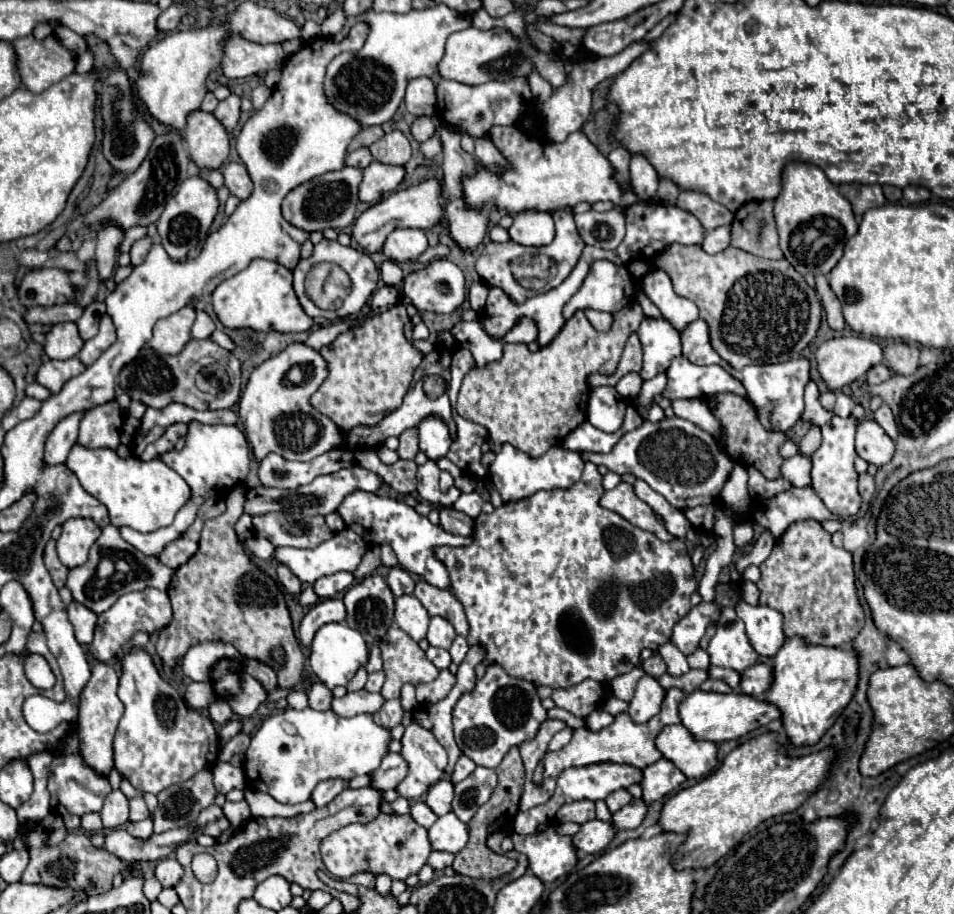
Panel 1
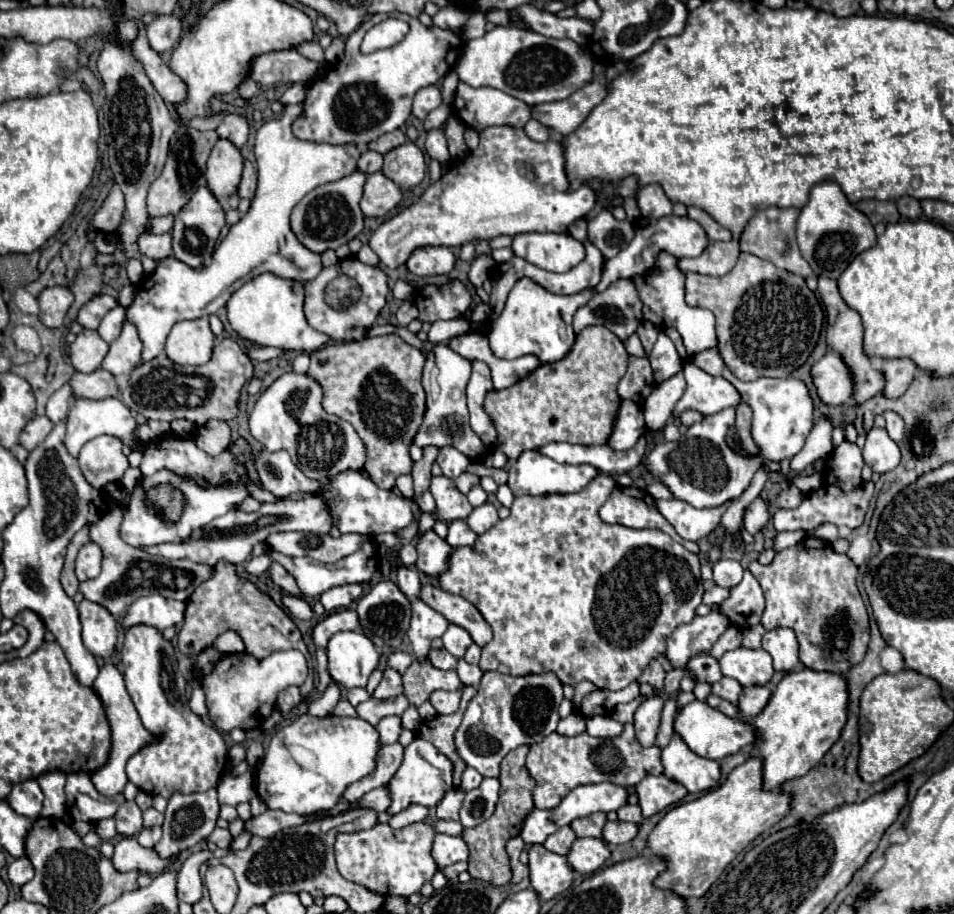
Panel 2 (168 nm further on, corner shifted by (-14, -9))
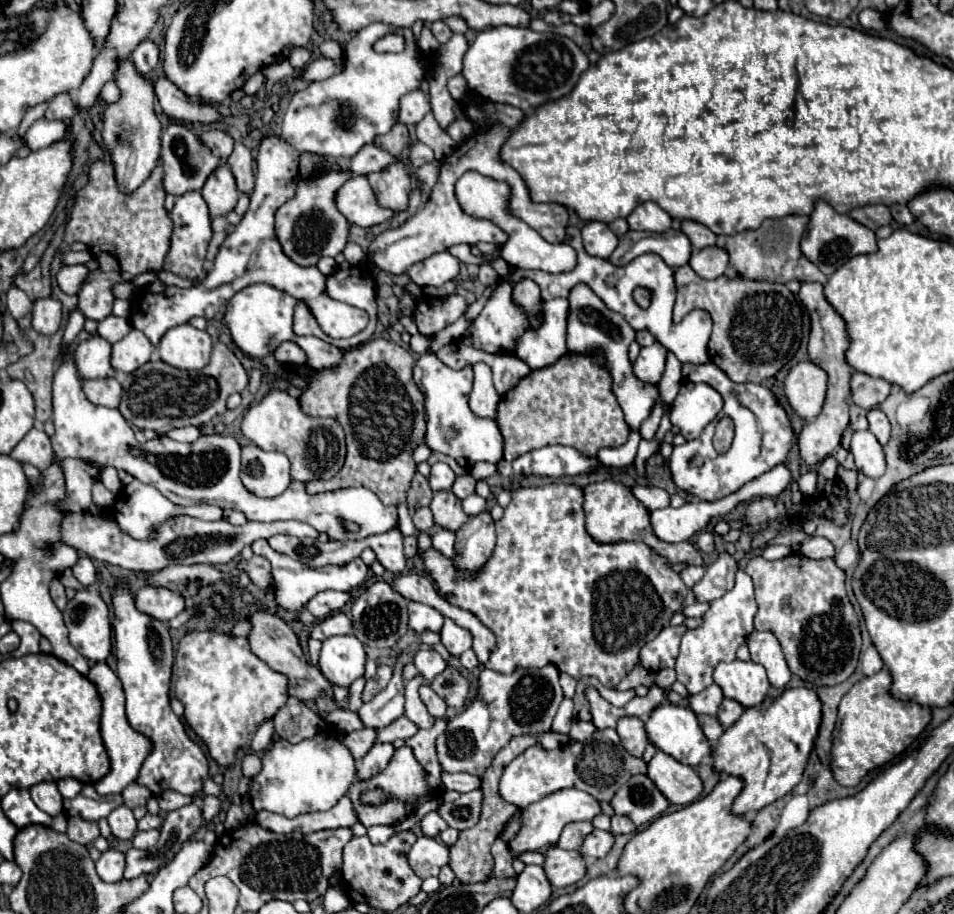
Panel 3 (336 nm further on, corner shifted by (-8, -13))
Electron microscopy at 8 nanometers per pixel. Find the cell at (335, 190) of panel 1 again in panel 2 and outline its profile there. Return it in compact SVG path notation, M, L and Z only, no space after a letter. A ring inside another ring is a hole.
M353 172L351 176L311 190L291 214L291 228L295 236L317 254L325 252L327 248L335 250L337 246L353 240L363 230L365 222L365 216L359 208L359 202L363 198L363 182L367 182L367 176L363 172Z

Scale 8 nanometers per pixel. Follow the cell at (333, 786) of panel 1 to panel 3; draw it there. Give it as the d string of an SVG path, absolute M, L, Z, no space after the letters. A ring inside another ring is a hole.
M375 744L375 746L365 754L365 758L361 760L361 768L357 768L359 780L367 780L367 778L371 778L373 774L381 772L381 770L389 764L393 752L395 752L393 744Z

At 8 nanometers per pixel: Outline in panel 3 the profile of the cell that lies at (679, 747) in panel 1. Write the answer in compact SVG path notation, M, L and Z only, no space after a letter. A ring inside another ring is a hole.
M657 752L647 764L647 776L659 788L659 792L675 806L687 806L699 798L703 786L697 772L671 758L665 752Z

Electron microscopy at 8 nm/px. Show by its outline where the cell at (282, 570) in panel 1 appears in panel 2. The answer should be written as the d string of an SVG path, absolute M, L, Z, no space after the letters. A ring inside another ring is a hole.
M275 562L275 564L269 568L269 572L271 572L271 578L273 578L273 582L275 582L277 586L281 586L285 592L289 592L289 594L293 594L293 596L301 596L301 590L299 590L295 578L293 578L281 564Z

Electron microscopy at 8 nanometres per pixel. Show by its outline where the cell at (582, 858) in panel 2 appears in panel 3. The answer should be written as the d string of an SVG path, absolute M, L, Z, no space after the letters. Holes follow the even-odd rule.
M553 846L545 852L543 870L553 888L565 888L585 876L585 862L577 850L569 852Z

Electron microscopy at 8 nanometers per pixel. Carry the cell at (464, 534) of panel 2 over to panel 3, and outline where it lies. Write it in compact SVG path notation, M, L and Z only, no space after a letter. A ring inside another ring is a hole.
M439 530L437 534L431 536L431 546L447 558L453 556L453 544L455 544L455 534L449 530Z

